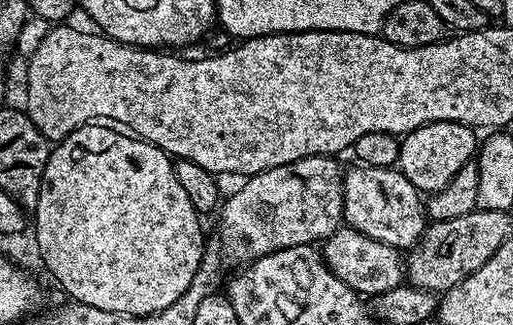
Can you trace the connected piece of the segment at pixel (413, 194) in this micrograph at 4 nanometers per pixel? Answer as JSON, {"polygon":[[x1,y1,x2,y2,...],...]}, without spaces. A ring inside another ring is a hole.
{"polygon":[[355,166,342,178,342,218,360,234,384,242,399,250,409,250,422,238,428,227,423,197,397,167,372,168]]}

